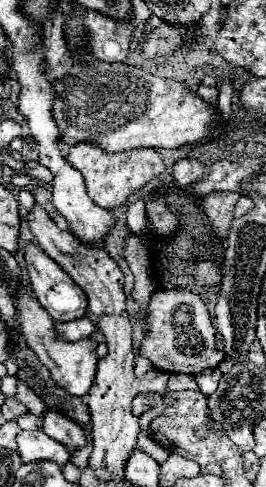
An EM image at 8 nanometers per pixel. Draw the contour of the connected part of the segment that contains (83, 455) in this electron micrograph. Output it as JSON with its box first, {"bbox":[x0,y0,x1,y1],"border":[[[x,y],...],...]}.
{"bbox":[71,425,93,469],"border":[[[91,425],[83,426],[87,438],[87,445],[72,454],[71,461],[78,469],[84,469],[88,465],[88,460],[93,450],[93,438]]]}

